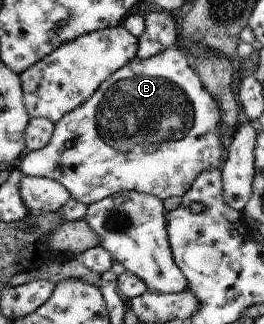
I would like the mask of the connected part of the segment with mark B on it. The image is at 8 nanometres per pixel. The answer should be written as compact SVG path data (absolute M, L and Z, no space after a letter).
M179 45L169 47L145 61L133 58L129 65L118 69L109 79L106 79L99 85L99 89L83 103L78 109L74 109L71 113L64 115L57 123L54 123L54 130L52 139L49 143L40 150L30 150L24 158L19 161L18 168L25 177L42 177L49 178L61 183L68 189L71 198L76 199L89 205L109 197L119 191L137 190L138 192L145 192L147 194L155 195L159 199L166 200L173 196L182 197L186 191L191 189L191 185L197 175L205 169L213 169L213 167L221 168L224 160L225 147L229 138L221 133L221 117L219 117L219 105L213 99L213 95L205 91L205 86L200 82L199 76L194 68L191 66L191 61Z

